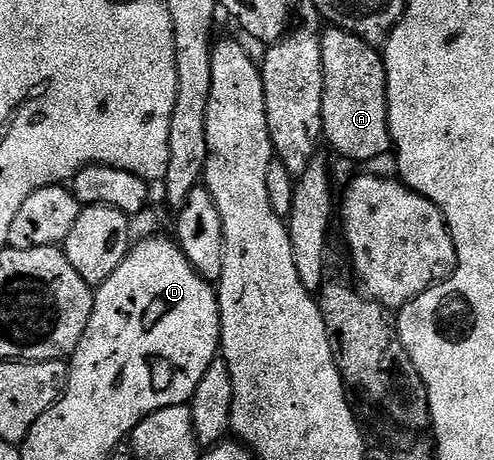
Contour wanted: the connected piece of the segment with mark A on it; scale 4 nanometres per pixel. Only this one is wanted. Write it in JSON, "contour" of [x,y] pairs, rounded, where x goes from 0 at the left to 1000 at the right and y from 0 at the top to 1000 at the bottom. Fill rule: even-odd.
{"contour":[[[660,61],[650,83],[650,143],[654,146],[654,233],[648,278],[658,280],[658,298],[698,341],[725,341],[739,354],[769,333],[789,330],[787,304],[787,217],[783,215],[783,163],[773,117],[763,115],[737,80],[704,72],[698,63]]]}

